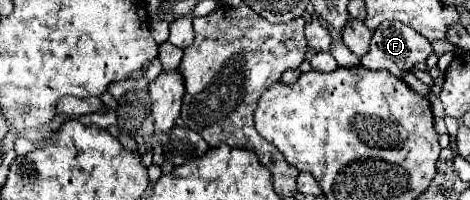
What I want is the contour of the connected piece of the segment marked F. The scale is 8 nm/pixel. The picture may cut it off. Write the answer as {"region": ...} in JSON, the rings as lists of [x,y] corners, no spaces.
{"region":[[[383,22],[371,38],[369,52],[361,58],[361,66],[369,70],[389,70],[403,78],[419,62],[433,54],[433,46],[413,28],[401,22]]]}

